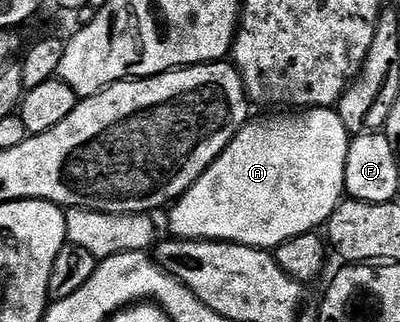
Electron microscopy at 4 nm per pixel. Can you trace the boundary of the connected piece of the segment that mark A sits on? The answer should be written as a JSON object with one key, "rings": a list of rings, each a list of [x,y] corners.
{"rings":[[[306,108],[304,110],[289,110],[284,114],[269,114],[273,116],[261,116],[250,119],[242,124],[232,142],[224,148],[217,160],[206,172],[197,179],[191,187],[168,209],[169,228],[174,237],[179,240],[224,240],[226,244],[242,244],[248,248],[262,250],[276,250],[280,244],[287,242],[296,236],[302,236],[305,232],[311,232],[328,225],[331,214],[336,210],[346,195],[345,191],[345,167],[347,166],[347,150],[351,133],[347,126],[343,126],[343,118],[333,108]]]}

